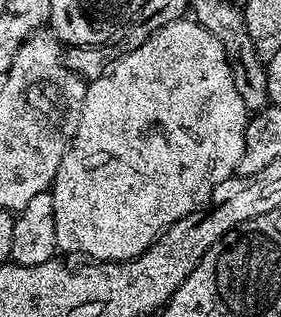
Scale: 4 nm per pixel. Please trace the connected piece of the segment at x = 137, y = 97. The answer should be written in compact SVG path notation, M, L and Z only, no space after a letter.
M184 17L177 21L172 21L169 25L164 25L163 28L148 37L147 41L140 45L137 49L131 52L127 52L121 59L114 61L112 67L105 72L104 75L100 75L98 79L92 80L86 89L86 99L83 101L82 116L79 117L78 131L74 134L72 141L66 155L63 157L59 164L58 173L55 174L54 181L51 186L51 194L53 197L53 204L55 205L55 235L58 250L62 252L65 250L69 253L77 253L94 262L121 262L123 260L131 260L134 257L142 255L148 249L151 244L156 241L158 236L162 235L171 225L175 225L175 221L179 221L183 217L190 215L192 211L198 210L205 206L209 202L211 193L215 189L215 185L219 185L219 181L227 181L237 170L239 161L243 157L245 152L245 127L248 125L250 116L245 110L243 105L243 97L239 97L239 93L235 90L235 77L231 73L231 65L227 61L227 53L223 53L223 45L219 45L219 41L215 37L211 37L211 33L207 33L207 29L203 29L203 25L198 23L196 19L192 17Z

